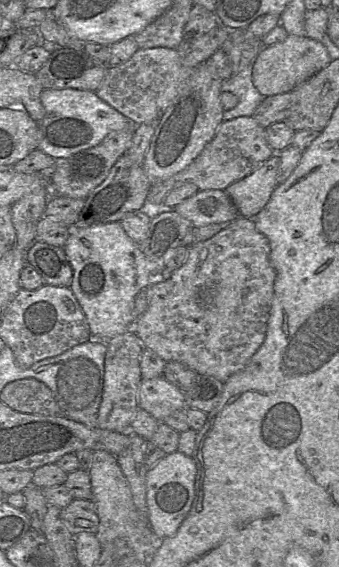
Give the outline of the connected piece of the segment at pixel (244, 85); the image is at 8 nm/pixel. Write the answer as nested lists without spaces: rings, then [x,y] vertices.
[[[254,61],[238,74],[222,81],[221,89],[233,93],[238,98],[238,104],[234,108],[224,110],[223,120],[228,121],[240,116],[252,116],[263,101],[264,97],[252,82],[253,64]]]

